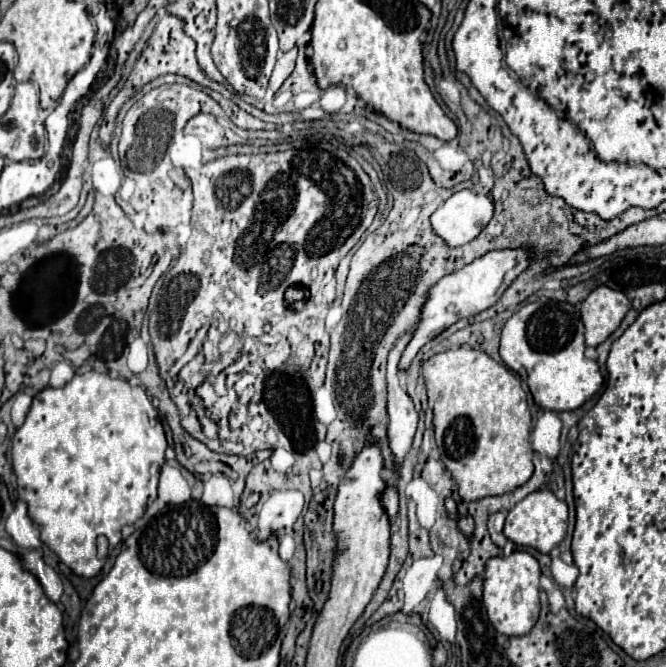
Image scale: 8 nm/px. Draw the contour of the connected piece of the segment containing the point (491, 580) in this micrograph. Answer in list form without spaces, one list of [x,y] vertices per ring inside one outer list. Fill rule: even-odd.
[[[528,552],[492,556],[484,572],[484,608],[496,632],[504,636],[524,636],[538,620],[540,612],[540,566]]]

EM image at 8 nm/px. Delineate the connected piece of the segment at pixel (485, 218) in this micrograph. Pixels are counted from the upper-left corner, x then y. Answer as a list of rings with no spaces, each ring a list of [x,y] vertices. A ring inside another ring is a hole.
[[[472,190],[452,194],[434,214],[432,228],[448,246],[464,246],[472,242],[492,220],[494,200]]]

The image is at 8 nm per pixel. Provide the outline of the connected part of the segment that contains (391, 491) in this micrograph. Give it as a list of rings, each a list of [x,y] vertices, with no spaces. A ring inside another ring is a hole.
[[[388,486],[382,494],[382,502],[384,502],[384,508],[386,508],[386,514],[390,518],[390,522],[394,522],[396,518],[396,512],[398,512],[398,492],[394,486]]]

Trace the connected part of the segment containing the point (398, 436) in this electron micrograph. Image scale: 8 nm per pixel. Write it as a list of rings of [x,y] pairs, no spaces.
[[[404,332],[394,348],[388,354],[388,436],[390,436],[390,448],[396,456],[396,462],[402,462],[402,458],[408,454],[414,432],[416,432],[416,424],[418,424],[418,412],[414,410],[412,398],[408,396],[408,392],[400,386],[400,378],[398,378],[398,360],[402,356],[402,350],[406,348],[406,344],[410,342],[412,332]]]

